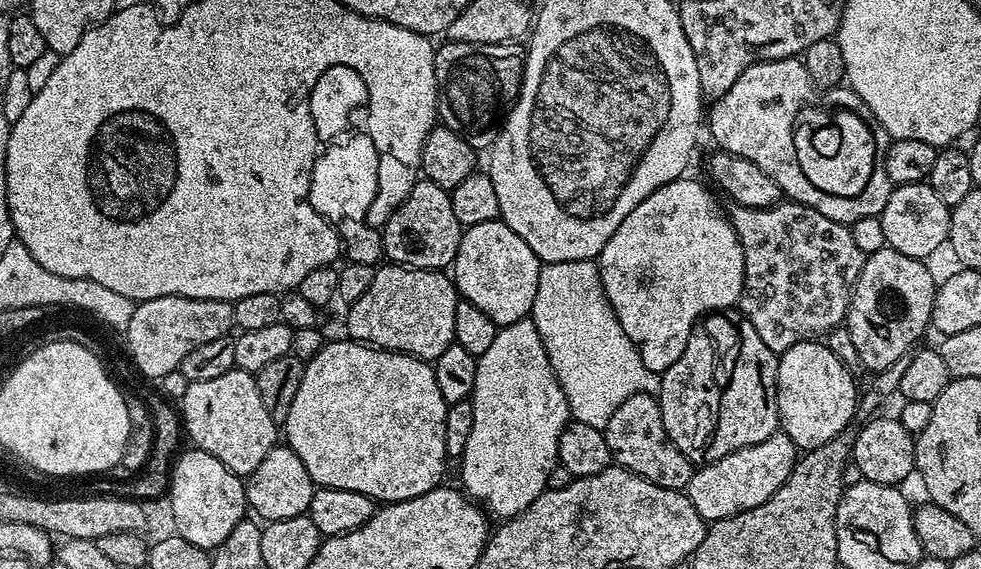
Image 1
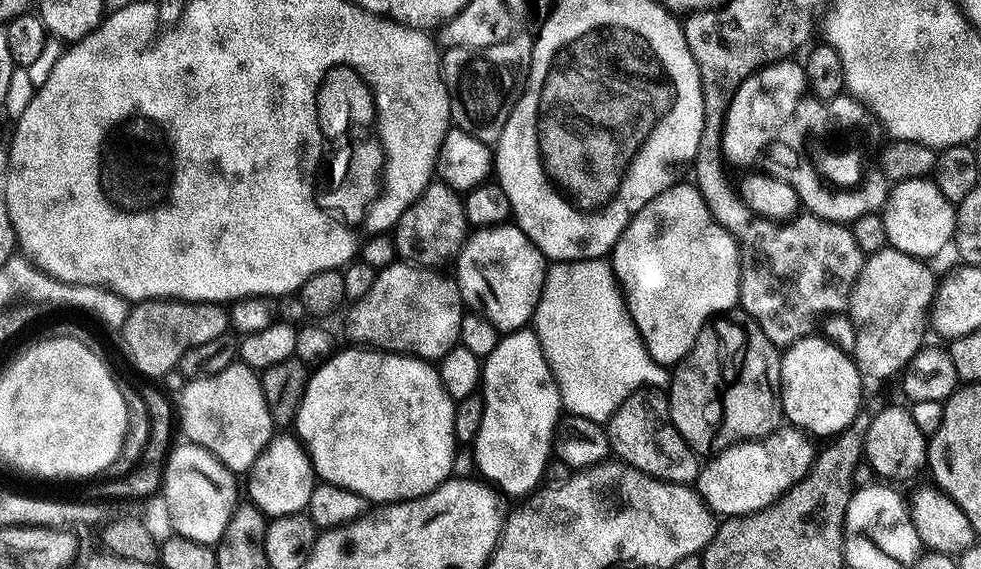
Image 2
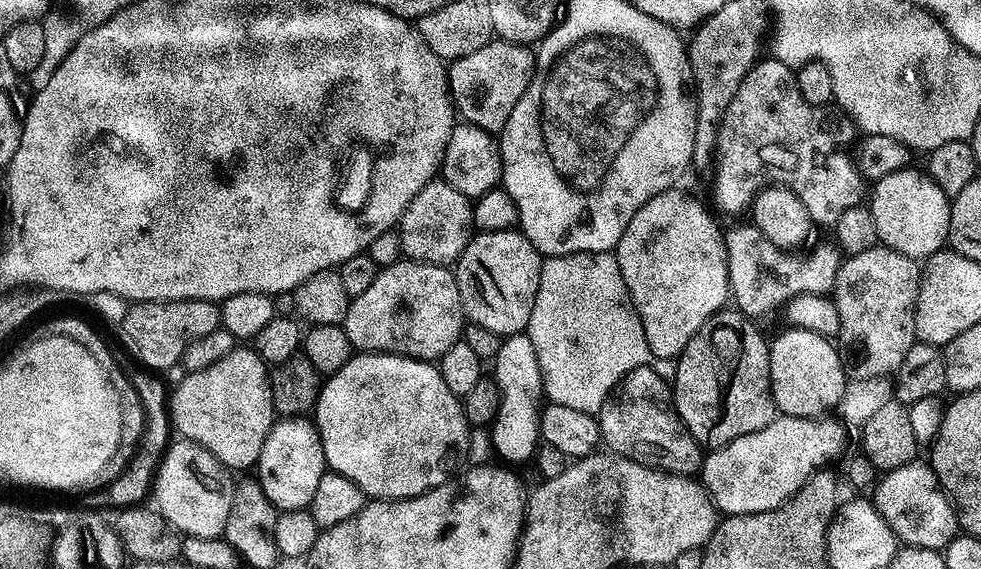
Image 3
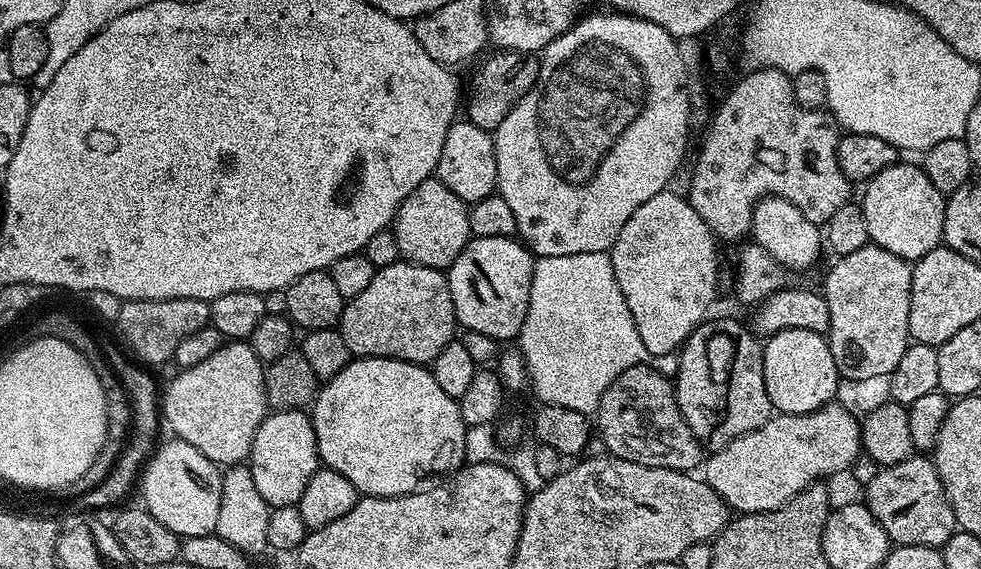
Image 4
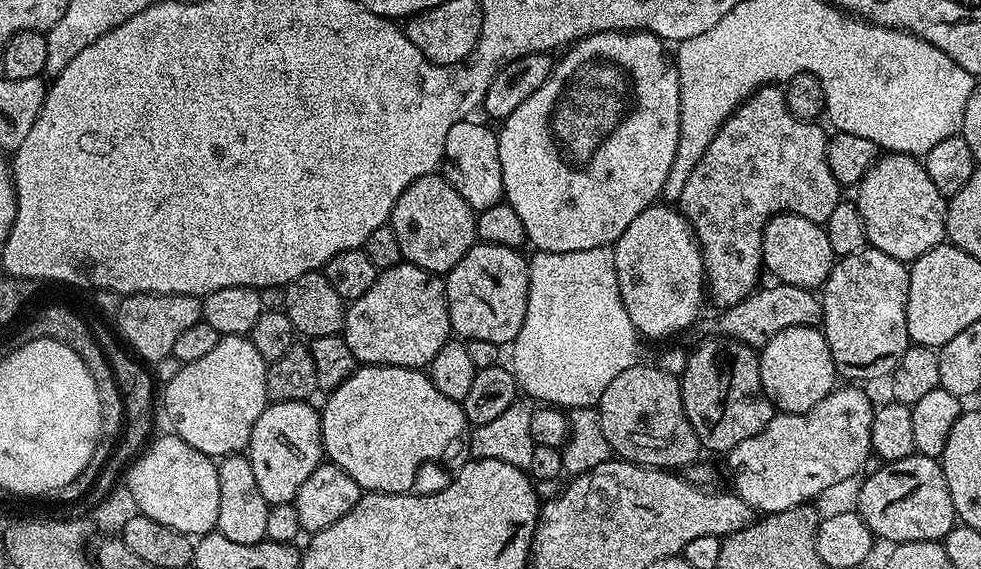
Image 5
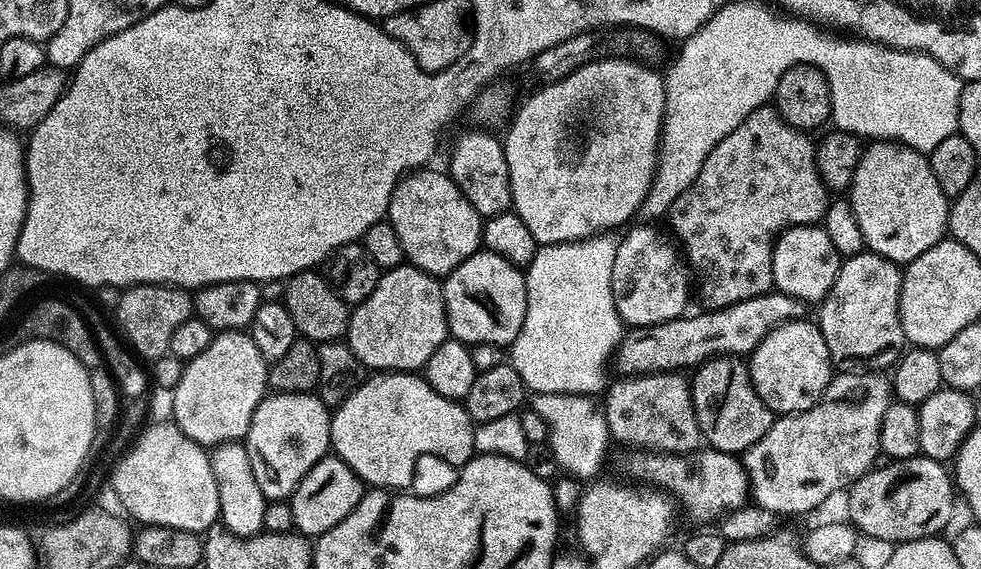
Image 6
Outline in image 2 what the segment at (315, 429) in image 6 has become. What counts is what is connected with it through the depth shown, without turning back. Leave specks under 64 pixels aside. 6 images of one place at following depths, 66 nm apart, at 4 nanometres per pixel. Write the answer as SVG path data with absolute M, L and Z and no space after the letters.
M273 435L272 440L258 454L254 466L246 473L247 499L255 504L265 517L304 512L310 502L310 494L316 489L318 477L312 468L312 460L295 435Z

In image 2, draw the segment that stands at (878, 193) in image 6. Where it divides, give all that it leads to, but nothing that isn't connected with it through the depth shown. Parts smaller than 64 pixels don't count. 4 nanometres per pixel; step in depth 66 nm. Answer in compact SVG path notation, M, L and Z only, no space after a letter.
M931 179L897 180L888 189L882 207L885 241L911 256L936 256L954 240L956 210L953 201L947 200Z

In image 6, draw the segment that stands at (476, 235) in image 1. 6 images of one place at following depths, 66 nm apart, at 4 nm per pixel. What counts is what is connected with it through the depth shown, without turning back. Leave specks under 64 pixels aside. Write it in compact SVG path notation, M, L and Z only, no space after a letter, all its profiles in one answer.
M487 250L476 252L462 266L458 266L448 276L443 277L444 309L448 319L448 330L451 339L461 340L463 344L498 344L511 346L514 338L518 338L518 330L522 330L522 322L526 318L526 282L525 273L506 258Z

